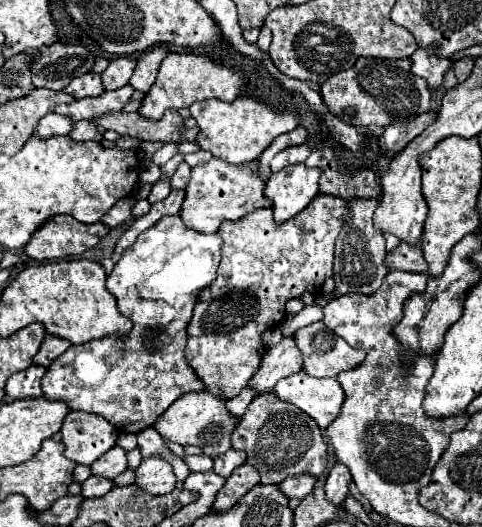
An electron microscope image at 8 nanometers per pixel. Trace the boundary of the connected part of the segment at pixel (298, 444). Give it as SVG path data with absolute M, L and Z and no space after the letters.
M264 393L252 399L246 415L232 431L232 449L246 451L248 465L256 467L262 485L280 485L292 475L322 477L326 471L326 443L320 427L290 403L280 401L274 393Z

